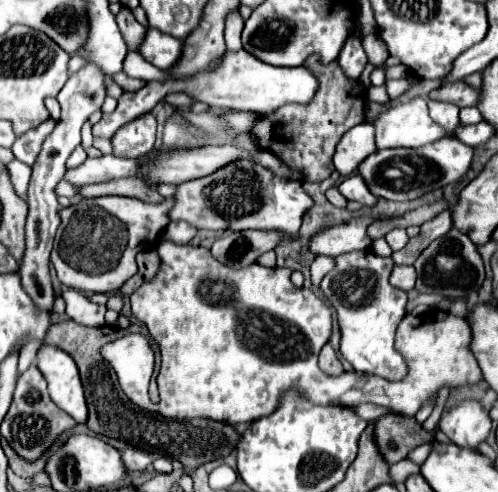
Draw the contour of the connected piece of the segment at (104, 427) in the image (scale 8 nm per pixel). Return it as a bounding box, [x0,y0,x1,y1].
[46,320,240,468]

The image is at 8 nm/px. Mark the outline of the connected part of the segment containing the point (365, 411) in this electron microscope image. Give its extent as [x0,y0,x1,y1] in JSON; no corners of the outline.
[356,404,392,420]

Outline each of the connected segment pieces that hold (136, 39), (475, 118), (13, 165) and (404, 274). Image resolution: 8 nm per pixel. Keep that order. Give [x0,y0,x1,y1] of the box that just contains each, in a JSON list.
[[116,8,146,52],[458,106,482,126],[6,160,30,196],[390,266,416,290]]

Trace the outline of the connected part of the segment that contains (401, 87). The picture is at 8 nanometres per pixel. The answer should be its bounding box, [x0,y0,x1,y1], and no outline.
[386,78,410,98]

